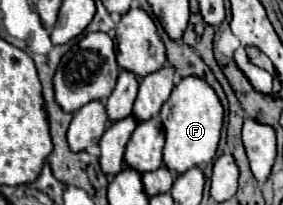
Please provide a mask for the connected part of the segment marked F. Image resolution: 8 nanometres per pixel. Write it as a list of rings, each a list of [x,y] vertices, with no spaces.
[[[195,75],[183,77],[179,85],[173,87],[169,99],[163,103],[159,113],[165,129],[165,149],[163,149],[163,165],[177,175],[185,173],[191,167],[203,165],[215,157],[221,125],[223,125],[223,105],[213,91],[213,87]]]

